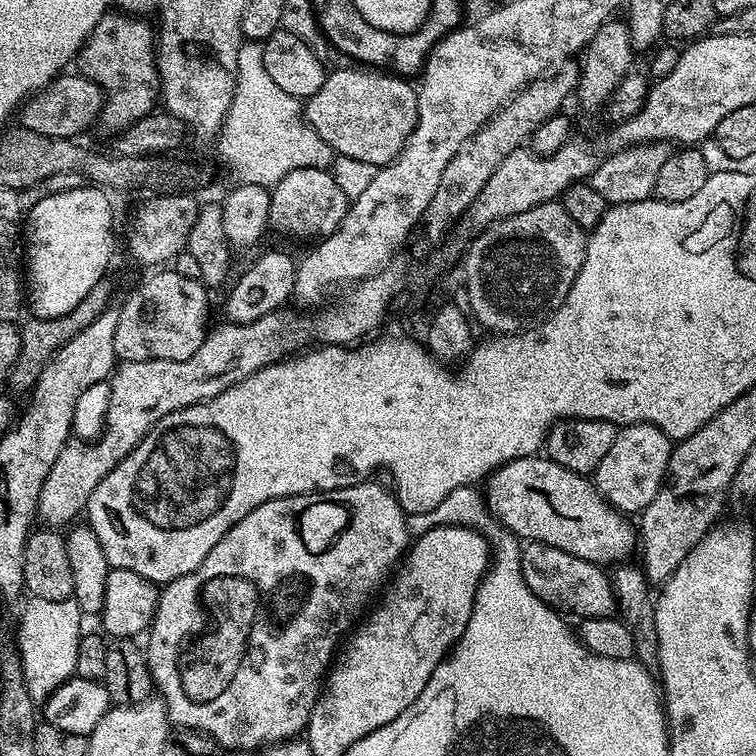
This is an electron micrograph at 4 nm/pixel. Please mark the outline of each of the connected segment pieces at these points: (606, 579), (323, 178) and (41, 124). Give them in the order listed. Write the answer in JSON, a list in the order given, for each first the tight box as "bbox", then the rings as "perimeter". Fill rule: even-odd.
[{"bbox":[520,541,616,619],"perimeter":[[[529,541],[521,549],[520,569],[531,592],[557,611],[574,614],[581,619],[608,617],[616,612],[611,577],[601,565],[567,554],[557,547]]]},{"bbox":[269,169,349,240],"perimeter":[[[294,169],[271,189],[269,225],[298,238],[318,240],[328,236],[348,213],[349,198],[339,188],[329,169]]]},{"bbox":[18,74,104,140],"perimeter":[[[61,74],[43,88],[40,92],[33,92],[18,109],[18,120],[21,125],[34,134],[46,134],[50,138],[66,138],[67,140],[79,137],[79,132],[84,132],[93,123],[97,123],[100,108],[104,105],[104,92],[92,80],[86,79],[79,74]]]}]

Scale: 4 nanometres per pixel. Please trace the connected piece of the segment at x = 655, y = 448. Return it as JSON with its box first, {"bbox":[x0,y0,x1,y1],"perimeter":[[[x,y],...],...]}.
{"bbox":[594,424,673,512],"perimeter":[[[629,424],[621,427],[614,438],[614,446],[610,446],[606,458],[602,458],[596,467],[594,483],[597,492],[620,512],[643,512],[662,486],[673,447],[673,441],[653,424]]]}

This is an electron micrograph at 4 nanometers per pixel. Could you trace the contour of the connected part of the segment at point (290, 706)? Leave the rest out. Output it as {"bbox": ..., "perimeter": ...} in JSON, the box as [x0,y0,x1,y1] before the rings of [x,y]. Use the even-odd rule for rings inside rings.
{"bbox":[146,482,410,752],"perimeter":[[[361,482],[329,492],[307,492],[301,496],[283,496],[262,502],[262,506],[250,510],[242,522],[238,522],[224,535],[222,542],[218,542],[218,546],[206,554],[204,561],[193,572],[163,585],[156,616],[146,633],[146,655],[155,691],[163,700],[168,719],[173,725],[205,732],[217,745],[233,748],[236,752],[252,752],[255,748],[263,750],[282,740],[294,740],[307,729],[310,714],[322,695],[322,685],[333,663],[334,653],[353,627],[352,619],[369,607],[368,599],[372,595],[375,597],[385,587],[398,561],[410,547],[408,516],[396,499],[395,491],[388,489],[387,492],[382,485],[372,483]]]}

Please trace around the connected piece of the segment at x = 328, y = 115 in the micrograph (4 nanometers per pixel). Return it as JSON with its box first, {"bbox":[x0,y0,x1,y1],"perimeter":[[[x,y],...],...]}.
{"bbox":[303,66,416,166],"perimeter":[[[364,66],[329,71],[322,86],[303,105],[303,119],[331,146],[336,156],[358,158],[377,166],[388,164],[406,146],[416,125],[416,94],[407,79]]]}

